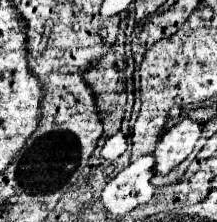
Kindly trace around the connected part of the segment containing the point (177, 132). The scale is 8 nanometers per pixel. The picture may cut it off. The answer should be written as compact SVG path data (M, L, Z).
M182 116L172 128L168 128L154 150L156 172L168 174L182 160L190 156L200 138L200 124L188 116Z

